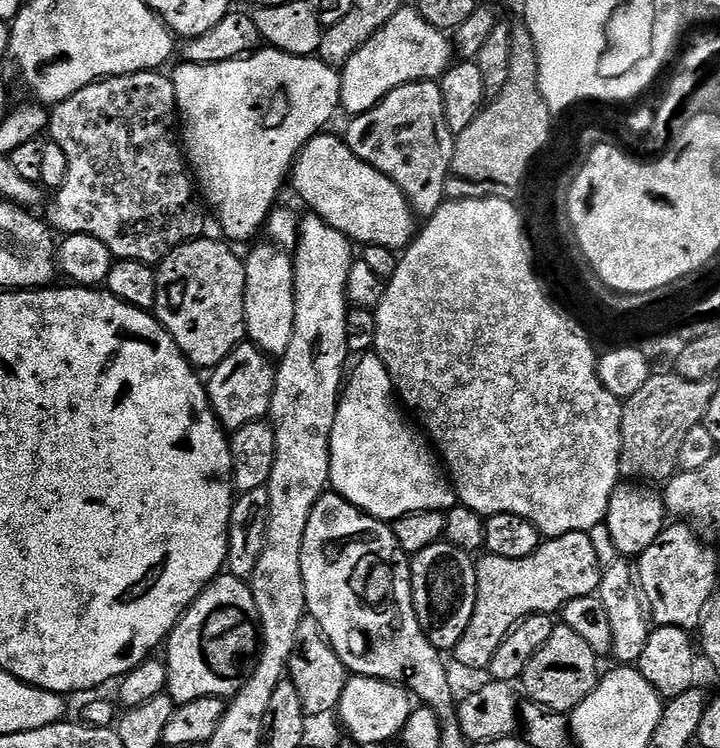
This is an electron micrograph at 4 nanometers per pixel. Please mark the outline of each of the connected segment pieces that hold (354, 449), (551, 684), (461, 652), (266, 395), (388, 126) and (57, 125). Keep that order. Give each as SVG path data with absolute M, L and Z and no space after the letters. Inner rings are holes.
M364 354L357 360L360 361L357 362L356 369L353 372L351 369L343 385L340 405L334 418L334 430L330 442L331 487L342 499L349 500L367 516L375 516L377 520L385 522L394 522L415 512L447 513L458 503L456 490L445 481L445 485L440 481L442 468L433 445L415 427L412 429L408 425L409 417L398 403L398 393L393 388L390 374L380 361L380 357L375 354Z
M557 623L546 646L530 658L530 666L524 671L522 685L527 699L555 712L571 714L596 689L596 682L602 675L602 668L596 664L599 664L598 657L588 643L575 630L570 630L570 626Z
M571 532L545 539L530 554L530 558L498 558L487 554L476 560L476 605L474 618L470 618L470 626L466 626L466 634L462 634L462 642L454 649L454 657L464 668L480 668L486 670L490 666L490 658L494 658L494 650L502 646L516 625L521 624L527 616L547 616L563 610L574 598L595 596L600 591L602 565L598 558L598 550L594 550L591 535L586 532Z
M241 342L221 364L211 369L207 377L206 387L208 390L208 401L212 403L212 409L216 419L220 421L225 429L235 430L246 426L255 420L264 420L272 411L272 395L276 385L276 368L273 361L269 359L262 349L251 342Z
M420 80L417 84L398 86L368 112L351 117L346 143L362 162L374 166L402 190L417 217L433 216L445 203L452 155L456 145L454 133L446 126L439 83Z
M153 70L151 72L135 72L125 76L107 76L105 80L95 80L82 90L70 94L70 98L66 98L61 104L55 105L48 117L46 129L47 135L52 135L49 136L51 143L57 144L62 150L62 154L66 154L66 178L59 188L55 189L56 201L48 208L47 223L60 234L70 236L86 234L90 238L98 238L98 242L102 242L102 246L106 246L106 250L110 250L116 260L137 260L153 266L159 265L169 252L173 252L180 245L205 235L204 216L200 213L202 204L198 199L198 188L186 163L181 141L178 139L178 113L172 78L171 75L163 76L164 74L163 71Z

